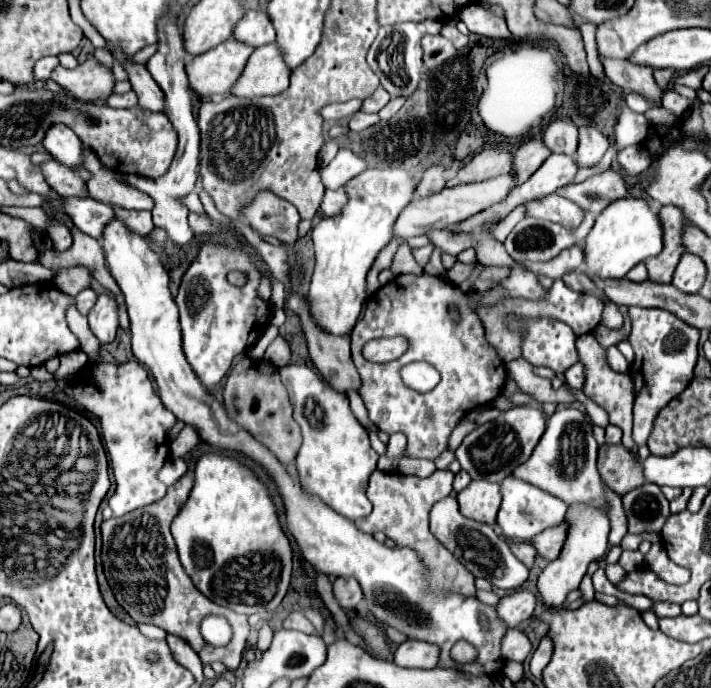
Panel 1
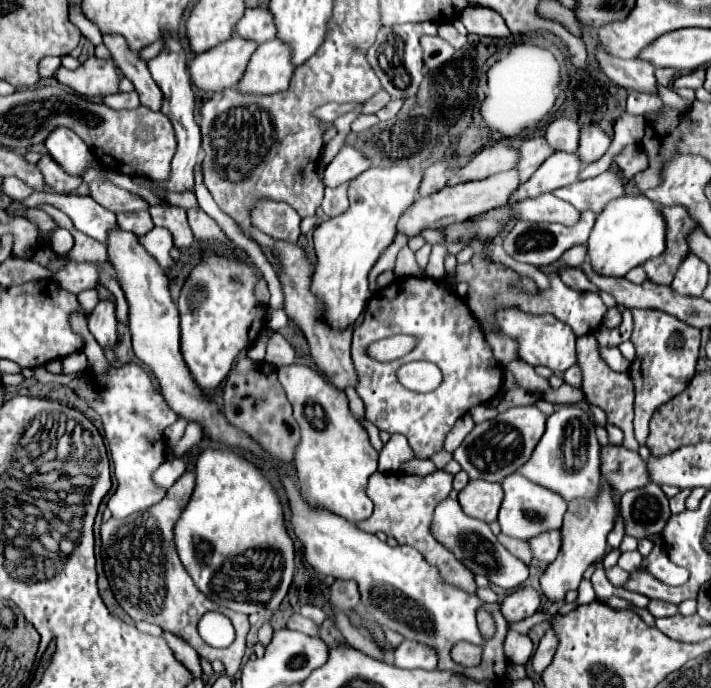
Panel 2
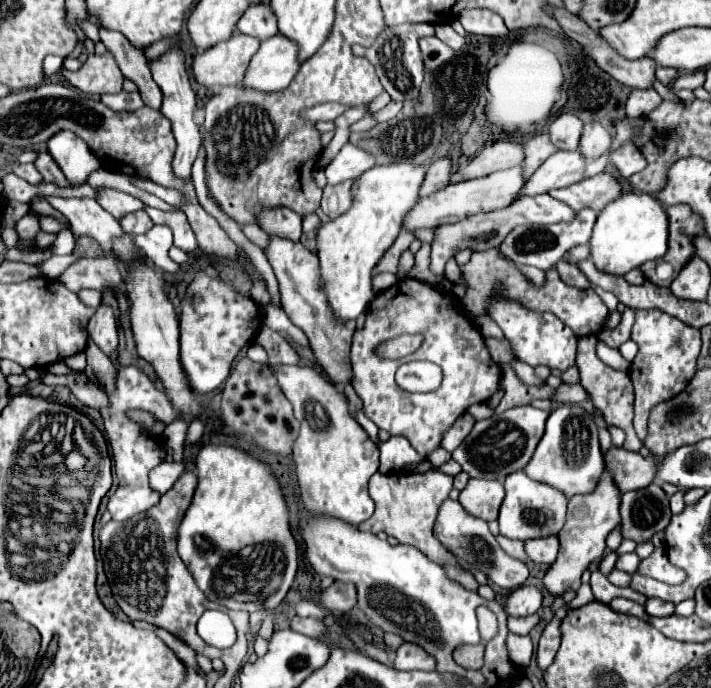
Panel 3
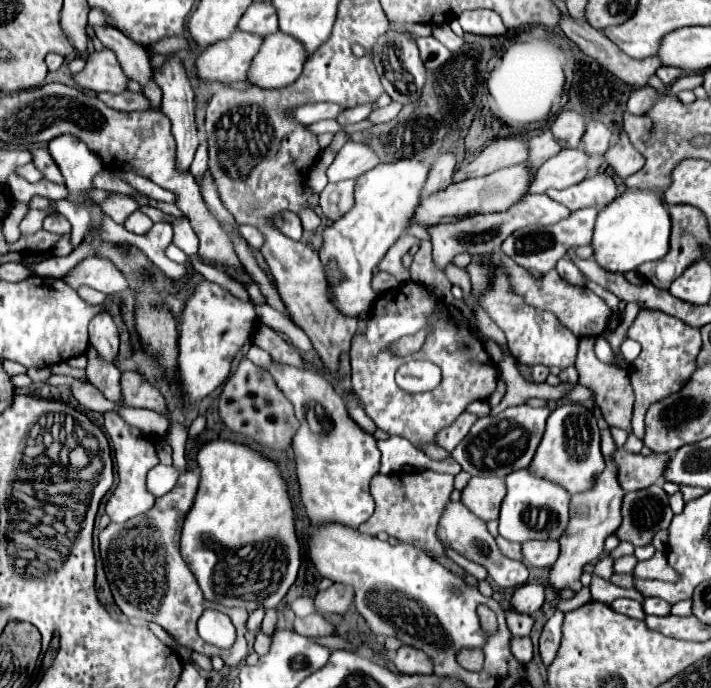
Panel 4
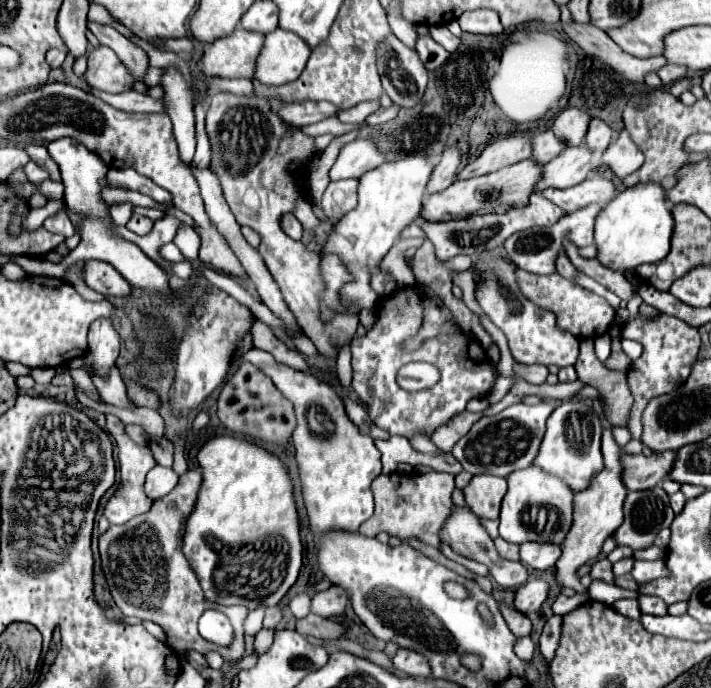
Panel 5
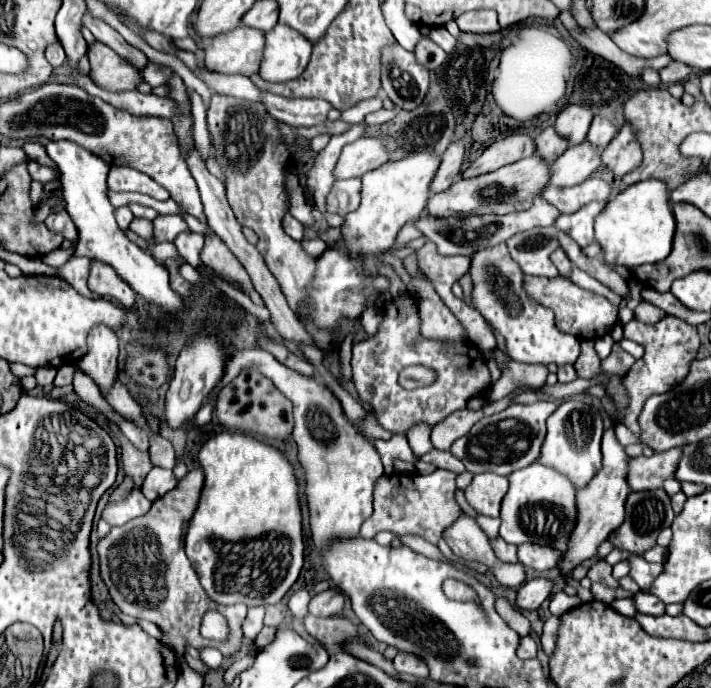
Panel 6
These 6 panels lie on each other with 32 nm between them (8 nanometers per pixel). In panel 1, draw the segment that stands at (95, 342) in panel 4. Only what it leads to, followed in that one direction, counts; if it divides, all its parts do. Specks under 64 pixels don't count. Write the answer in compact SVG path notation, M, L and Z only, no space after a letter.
M102 294L98 296L96 306L88 314L88 324L92 334L102 342L114 342L118 330L118 304L114 298Z

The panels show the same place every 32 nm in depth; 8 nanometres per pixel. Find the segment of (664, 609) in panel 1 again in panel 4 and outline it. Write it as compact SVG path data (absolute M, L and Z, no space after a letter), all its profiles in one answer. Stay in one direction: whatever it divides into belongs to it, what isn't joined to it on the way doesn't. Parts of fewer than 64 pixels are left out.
M644 598L642 608L646 614L656 614L656 616L666 616L670 612L670 604L666 604L660 598Z

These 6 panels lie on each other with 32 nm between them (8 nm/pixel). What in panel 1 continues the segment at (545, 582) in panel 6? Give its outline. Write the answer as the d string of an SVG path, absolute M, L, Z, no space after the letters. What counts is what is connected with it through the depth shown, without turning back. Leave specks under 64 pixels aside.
M516 590L498 602L498 614L508 628L528 620L538 604L538 596L532 590Z

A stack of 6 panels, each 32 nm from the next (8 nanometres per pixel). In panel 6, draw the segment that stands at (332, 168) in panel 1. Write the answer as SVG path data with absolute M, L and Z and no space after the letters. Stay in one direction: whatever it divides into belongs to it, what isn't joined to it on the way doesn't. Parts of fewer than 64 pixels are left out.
M358 138L342 148L336 164L336 178L362 178L366 172L388 162L388 150L380 138Z

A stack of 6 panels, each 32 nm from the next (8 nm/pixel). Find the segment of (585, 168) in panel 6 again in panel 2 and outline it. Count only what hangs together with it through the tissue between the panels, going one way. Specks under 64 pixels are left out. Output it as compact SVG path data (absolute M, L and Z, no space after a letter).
M554 152L532 176L528 182L524 182L516 196L512 196L512 204L516 200L540 196L546 192L552 192L562 186L570 186L578 180L584 164L580 162L580 156L574 152Z

